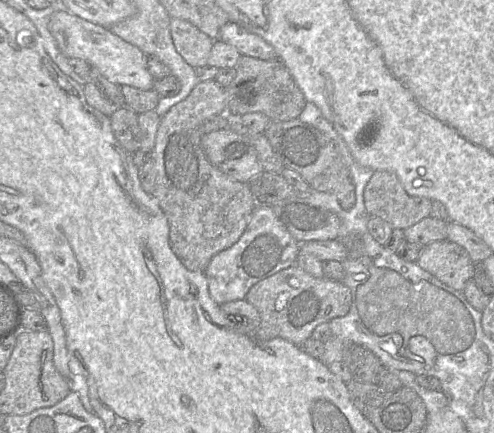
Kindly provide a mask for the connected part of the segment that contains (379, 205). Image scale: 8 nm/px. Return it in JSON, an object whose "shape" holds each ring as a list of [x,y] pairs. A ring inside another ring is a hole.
{"shape":[[[376,170],[364,189],[364,205],[370,217],[378,217],[392,229],[405,230],[430,216],[432,200],[410,196],[398,177]]]}

